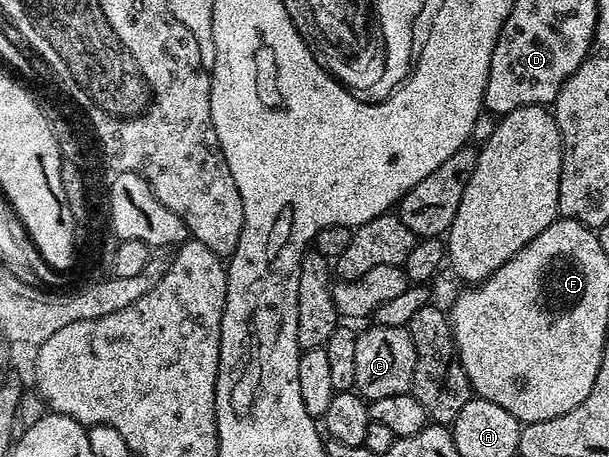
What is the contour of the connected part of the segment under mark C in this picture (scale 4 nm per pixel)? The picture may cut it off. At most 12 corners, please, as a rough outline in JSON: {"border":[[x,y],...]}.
{"border":[[402,326],[356,336],[355,393],[407,394],[414,344]]}

